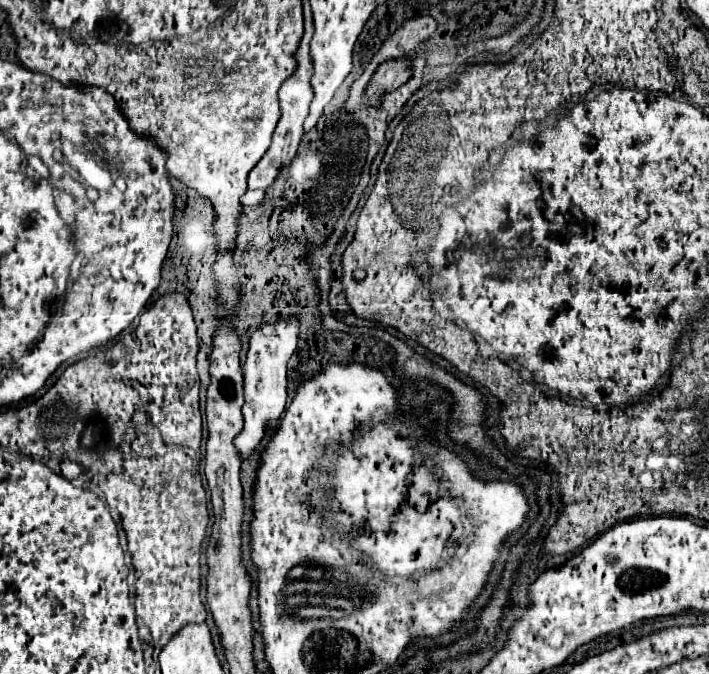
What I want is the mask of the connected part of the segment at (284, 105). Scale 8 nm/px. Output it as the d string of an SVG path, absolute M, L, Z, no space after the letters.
M303 6L303 18L305 18L305 32L303 32L303 38L299 42L299 48L295 52L295 60L297 60L297 70L291 78L287 78L283 82L283 86L279 88L279 100L281 100L281 120L275 128L275 134L273 134L273 144L271 148L265 152L265 156L255 164L255 168L249 172L247 176L247 186L251 190L267 190L269 184L273 184L273 180L279 176L281 168L287 166L295 152L297 152L297 146L301 142L301 136L303 136L303 120L307 118L307 106L311 102L311 86L309 86L309 76L311 76L311 58L309 58L309 40L311 40L311 34L315 32L313 30L313 16L311 16L311 6Z

